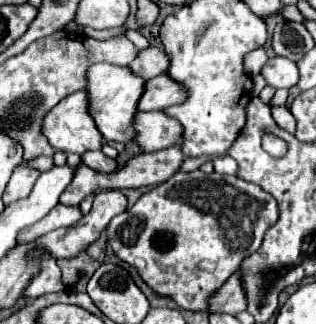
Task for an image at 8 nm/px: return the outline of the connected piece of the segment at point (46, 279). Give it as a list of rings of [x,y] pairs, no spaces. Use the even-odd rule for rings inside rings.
[[[33,248],[27,252],[29,262],[39,262],[39,272],[31,278],[29,286],[23,290],[23,298],[39,298],[51,292],[61,292],[65,286],[61,282],[61,270],[57,266],[57,260],[43,248]]]

